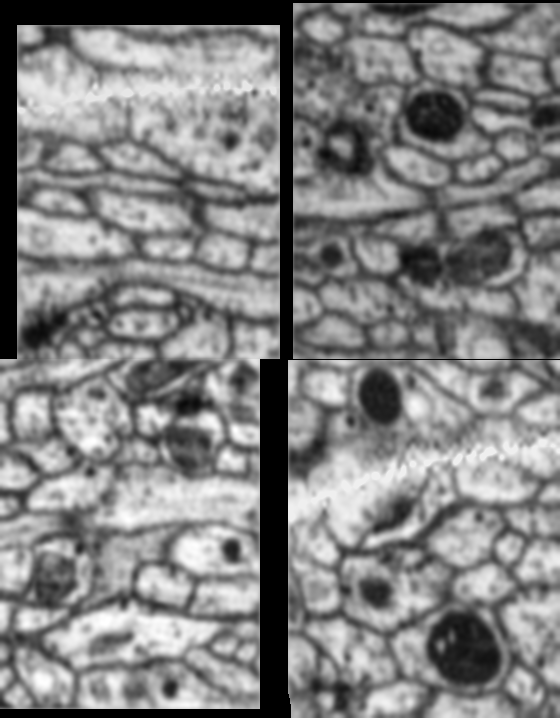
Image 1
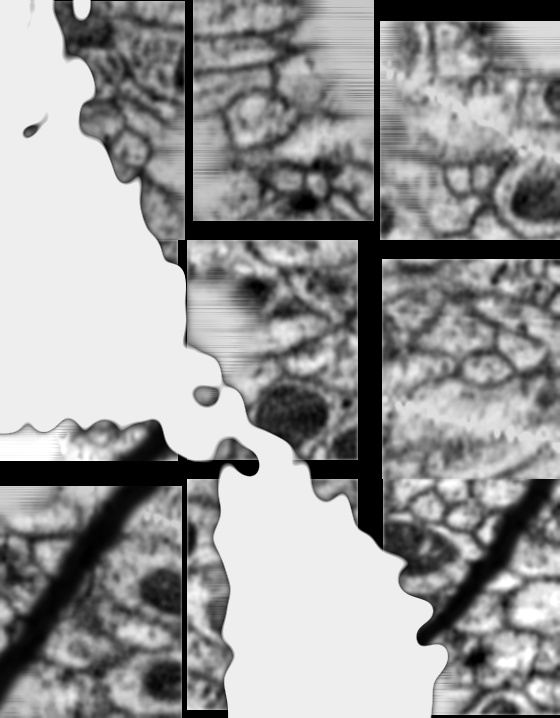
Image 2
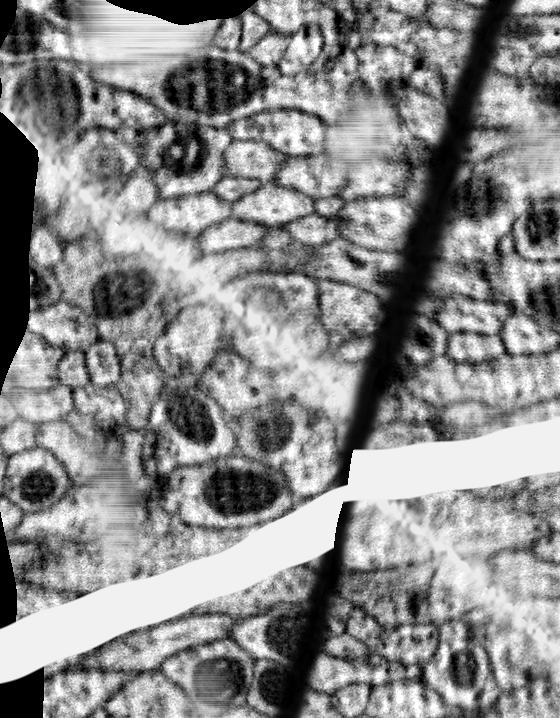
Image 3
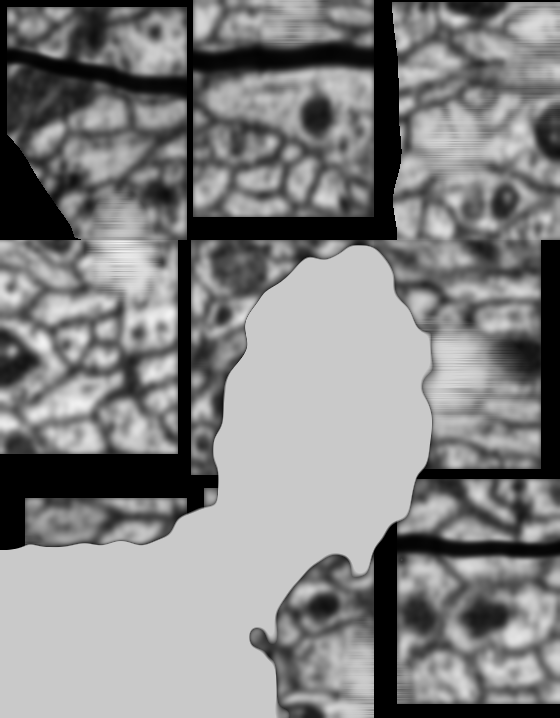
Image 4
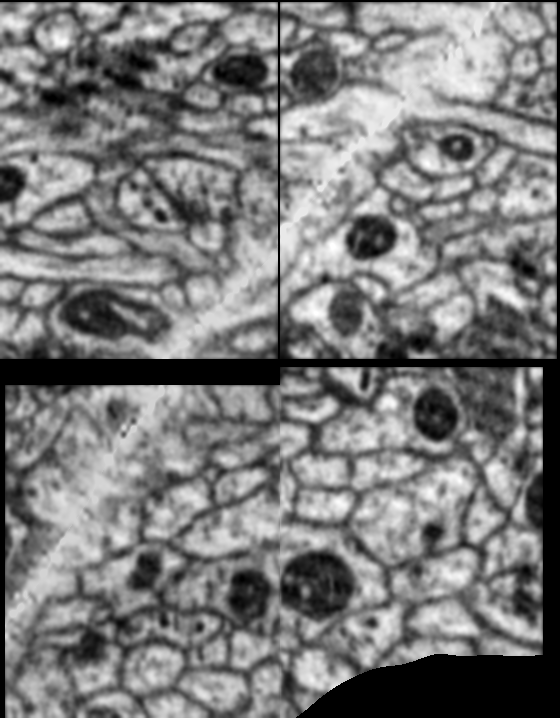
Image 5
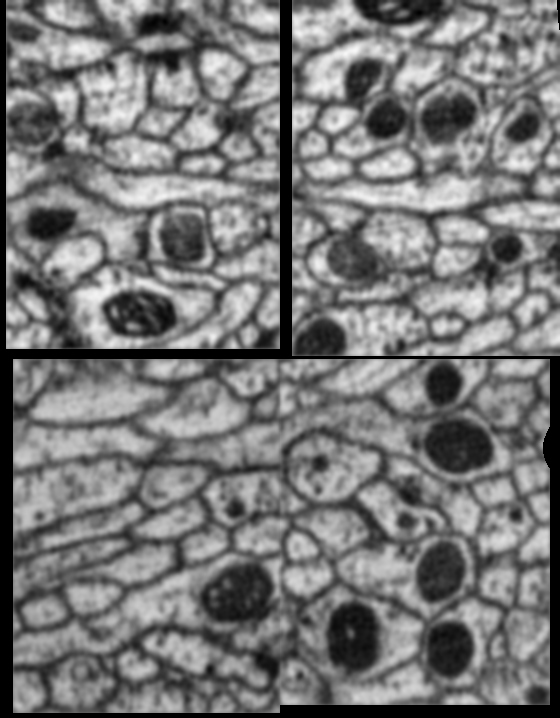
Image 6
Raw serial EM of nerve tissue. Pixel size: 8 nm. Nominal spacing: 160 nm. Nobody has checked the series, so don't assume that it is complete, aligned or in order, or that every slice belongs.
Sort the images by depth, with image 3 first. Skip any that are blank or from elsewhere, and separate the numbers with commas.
3, 2, 6, 1, 4, 5

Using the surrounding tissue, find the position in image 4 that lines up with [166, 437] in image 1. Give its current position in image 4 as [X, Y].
[339, 600]

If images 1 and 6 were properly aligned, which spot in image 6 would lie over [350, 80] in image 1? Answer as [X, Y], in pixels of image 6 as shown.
[472, 75]

